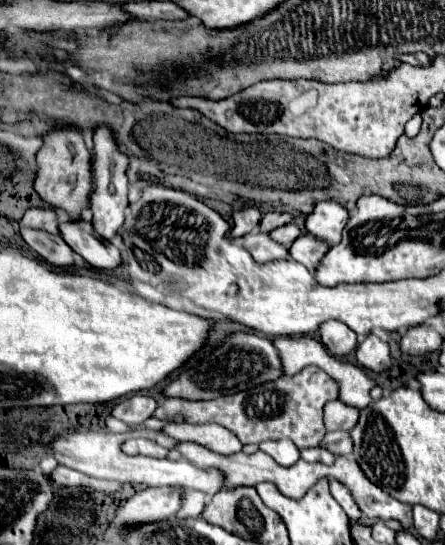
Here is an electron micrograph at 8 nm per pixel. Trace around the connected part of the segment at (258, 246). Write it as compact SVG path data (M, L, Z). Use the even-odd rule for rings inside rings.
M246 234L240 244L252 254L252 258L258 264L266 264L272 260L286 260L290 258L290 252L286 246L280 246L278 242L272 242L268 234Z

